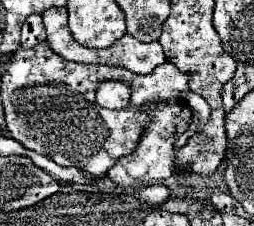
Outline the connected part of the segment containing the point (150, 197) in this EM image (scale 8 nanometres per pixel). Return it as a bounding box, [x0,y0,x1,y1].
[138,185,170,207]

